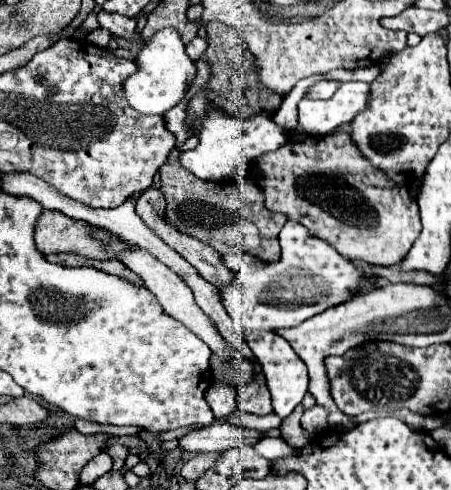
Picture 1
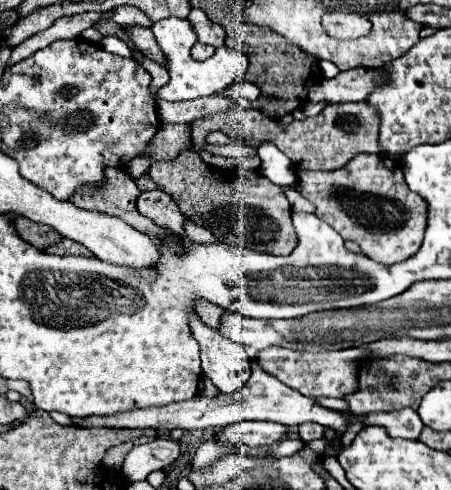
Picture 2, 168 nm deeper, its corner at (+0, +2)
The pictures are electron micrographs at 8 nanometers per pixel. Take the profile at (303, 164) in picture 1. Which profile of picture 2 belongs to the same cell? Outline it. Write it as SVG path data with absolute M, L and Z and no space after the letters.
M359 154L341 170L299 172L301 194L317 206L315 214L345 240L355 240L363 254L381 264L397 264L413 256L423 244L427 204L411 192L401 168L387 156Z

